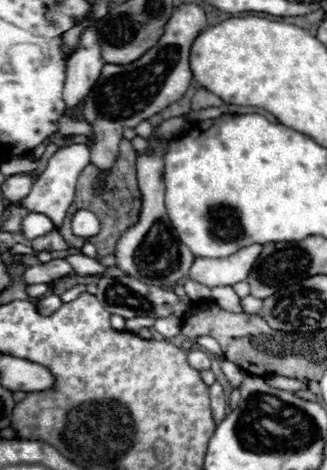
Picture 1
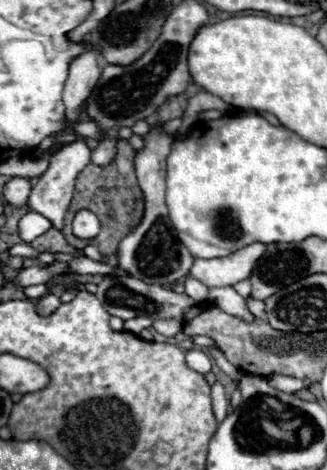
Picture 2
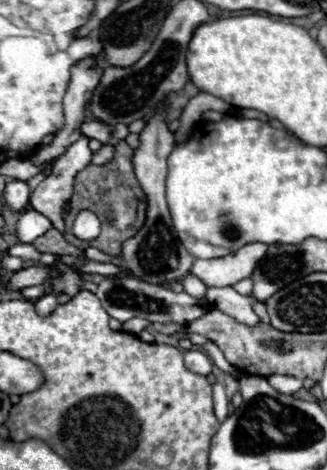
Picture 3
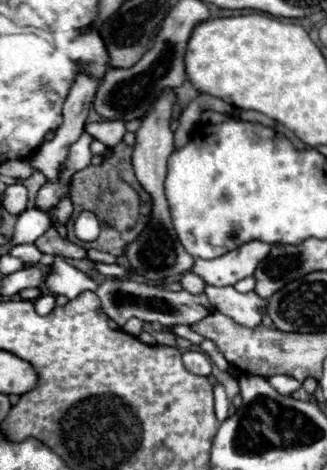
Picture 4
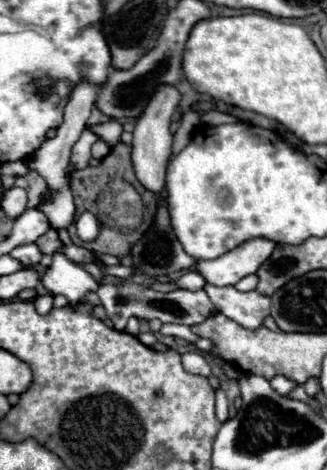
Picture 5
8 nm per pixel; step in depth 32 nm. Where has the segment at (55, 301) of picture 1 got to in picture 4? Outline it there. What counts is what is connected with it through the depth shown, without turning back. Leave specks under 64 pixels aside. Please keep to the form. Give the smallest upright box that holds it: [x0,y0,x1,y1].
[34,294,54,316]

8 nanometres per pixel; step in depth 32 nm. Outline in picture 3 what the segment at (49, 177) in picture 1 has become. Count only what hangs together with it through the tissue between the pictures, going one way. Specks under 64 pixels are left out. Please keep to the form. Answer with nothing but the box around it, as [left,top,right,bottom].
[30,136,90,234]

